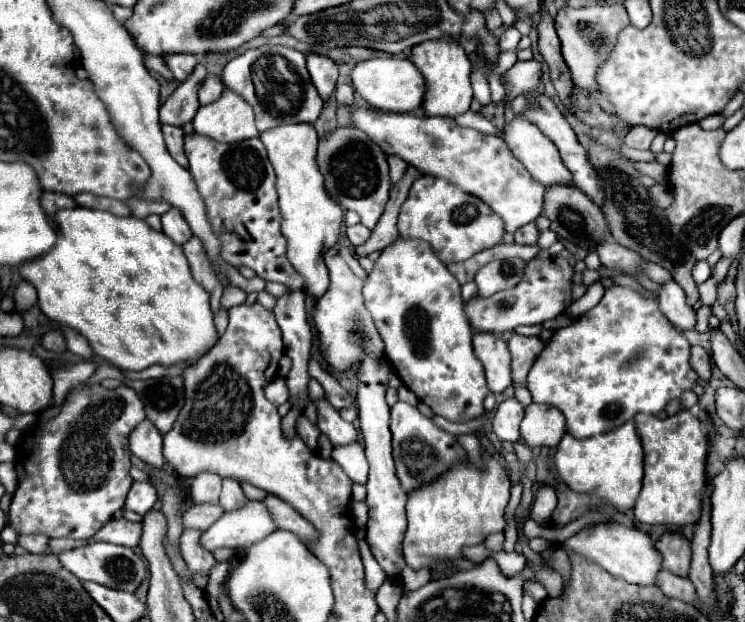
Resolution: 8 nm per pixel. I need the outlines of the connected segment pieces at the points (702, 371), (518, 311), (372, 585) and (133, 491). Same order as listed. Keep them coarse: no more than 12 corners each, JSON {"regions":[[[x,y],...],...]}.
{"regions":[[[692,346],[692,368],[700,382],[712,376],[710,354],[702,346]],[[562,256],[526,264],[518,286],[464,302],[478,332],[544,324],[572,304]],[[366,540],[360,556],[366,570],[366,588],[378,592],[386,574],[370,554]],[[135,482],[126,510],[146,514],[157,500],[150,482]]]}

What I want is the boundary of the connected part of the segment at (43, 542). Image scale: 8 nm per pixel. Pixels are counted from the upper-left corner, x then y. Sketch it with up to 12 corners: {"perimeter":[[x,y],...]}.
{"perimeter":[[42,534],[20,536],[18,544],[34,554],[50,550]]}

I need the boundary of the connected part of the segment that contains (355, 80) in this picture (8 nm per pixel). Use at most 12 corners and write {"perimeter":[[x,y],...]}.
{"perimeter":[[406,58],[356,64],[352,84],[374,108],[418,112],[426,80]]}

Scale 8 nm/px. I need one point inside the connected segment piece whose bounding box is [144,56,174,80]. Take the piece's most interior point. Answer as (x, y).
(158, 64)

